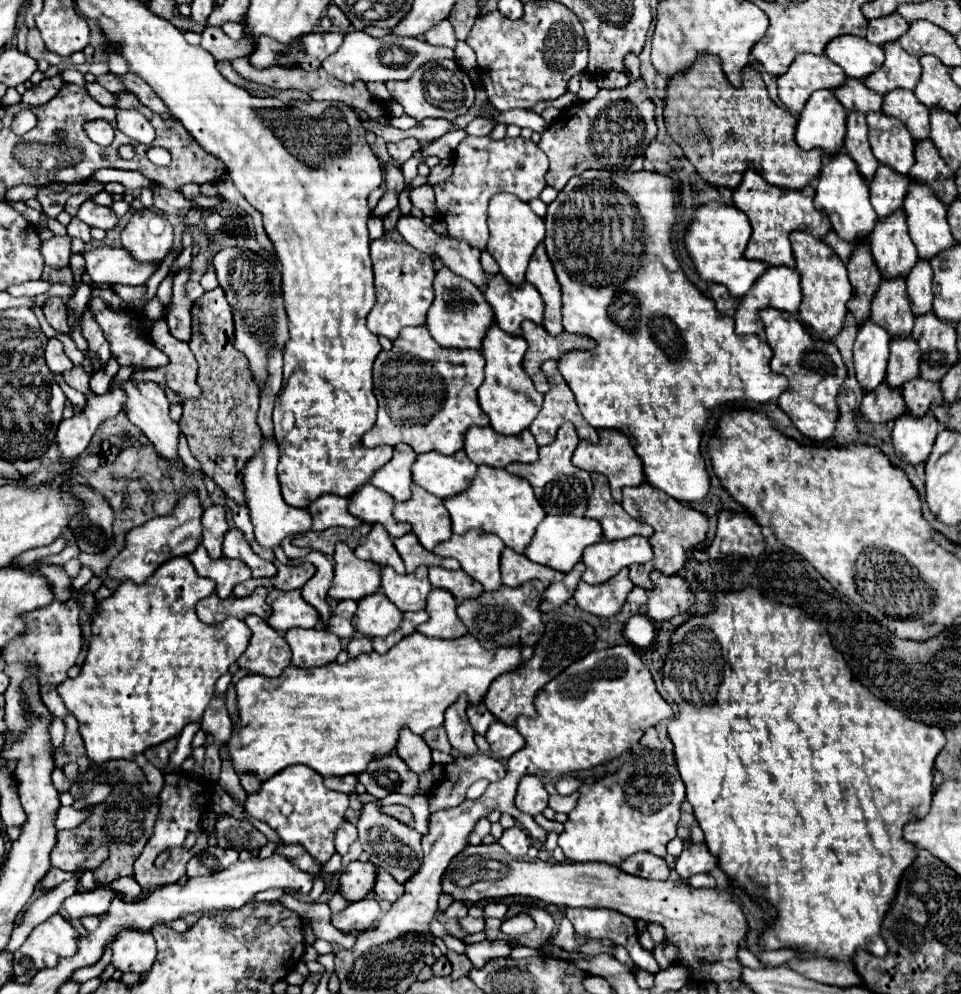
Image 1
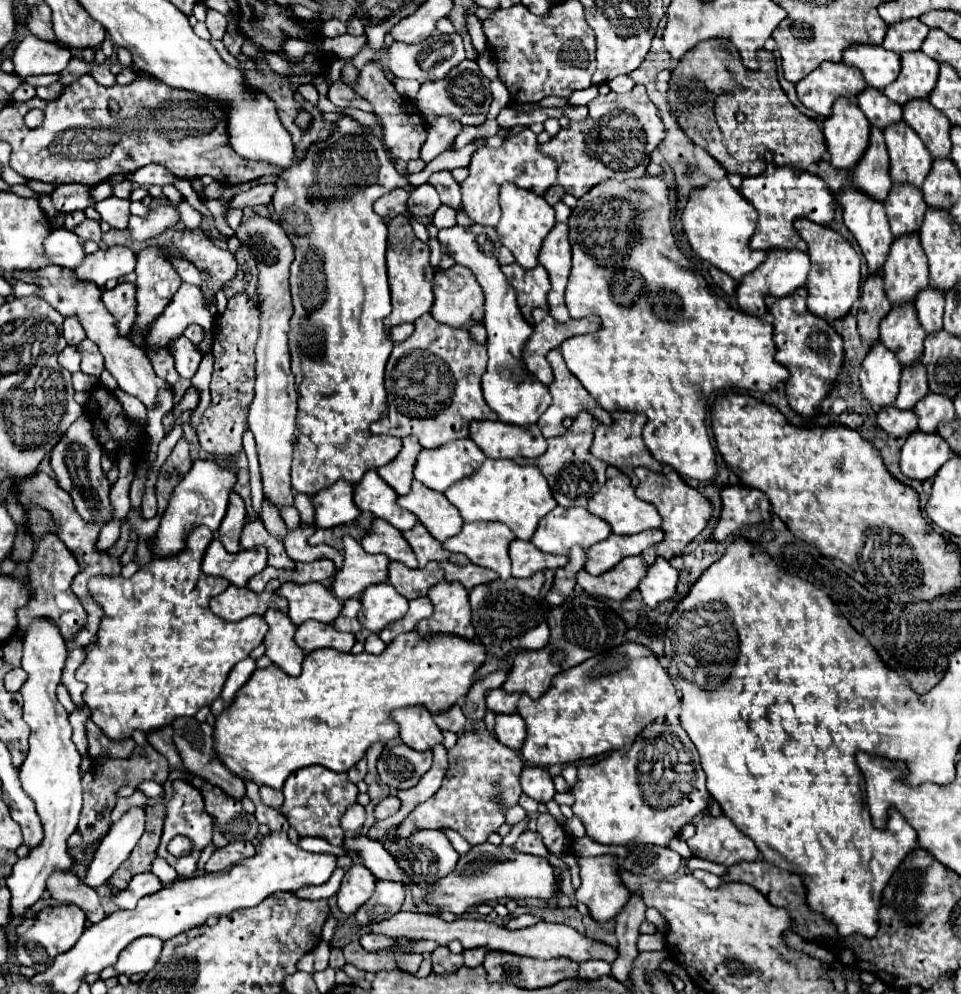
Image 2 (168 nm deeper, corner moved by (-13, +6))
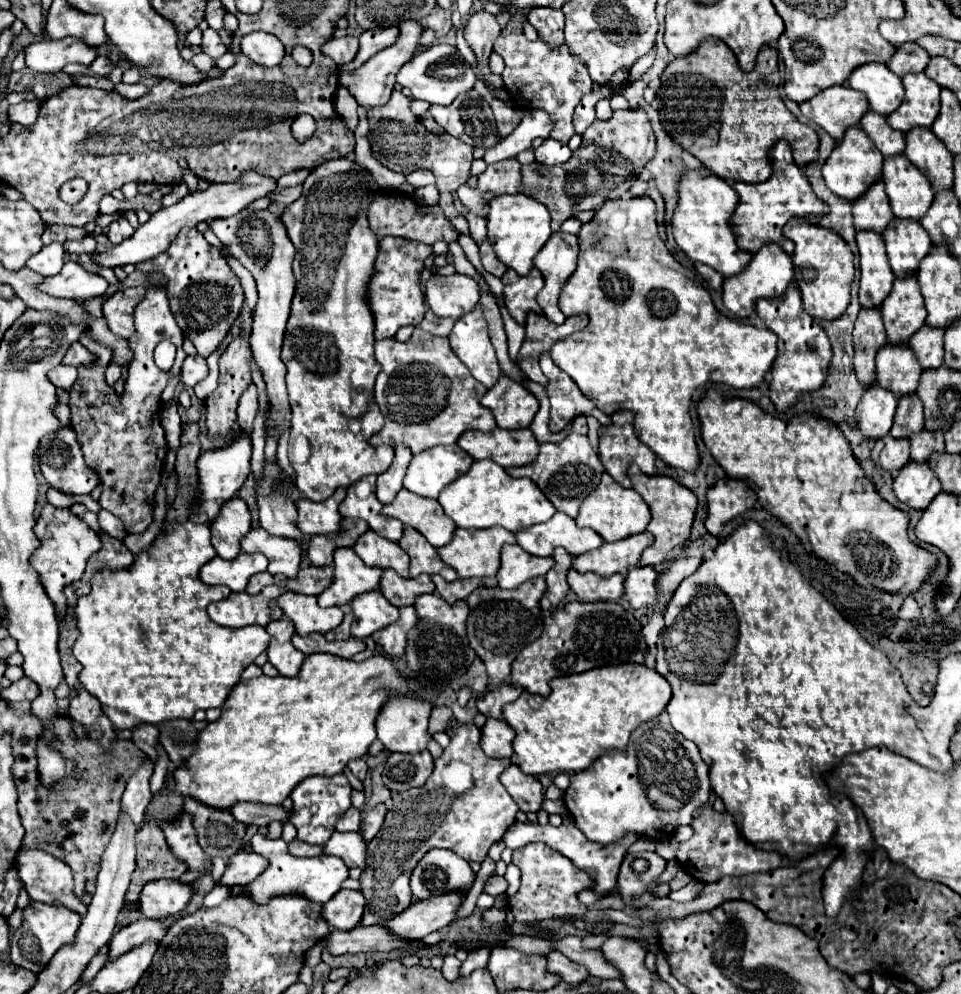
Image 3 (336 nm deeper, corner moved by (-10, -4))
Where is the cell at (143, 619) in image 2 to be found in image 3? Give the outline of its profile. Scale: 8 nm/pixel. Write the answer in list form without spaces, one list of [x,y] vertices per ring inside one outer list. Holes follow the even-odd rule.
[[[184,522],[176,524],[172,532],[160,534],[152,546],[136,556],[130,568],[122,572],[98,572],[92,576],[90,594],[82,596],[76,606],[76,620],[80,638],[72,654],[82,664],[78,674],[80,684],[100,704],[102,712],[110,718],[114,730],[132,730],[140,724],[162,724],[174,718],[192,718],[196,710],[222,706],[230,690],[236,686],[242,670],[260,656],[270,642],[264,628],[222,628],[208,618],[206,606],[212,600],[222,600],[230,588],[210,588],[200,580],[200,568],[216,556],[210,544],[208,524]]]

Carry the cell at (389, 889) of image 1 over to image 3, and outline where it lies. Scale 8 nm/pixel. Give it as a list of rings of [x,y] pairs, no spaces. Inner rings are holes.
[[[334,832],[334,836],[324,846],[324,854],[332,854],[344,860],[348,868],[366,870],[368,842],[360,832]]]

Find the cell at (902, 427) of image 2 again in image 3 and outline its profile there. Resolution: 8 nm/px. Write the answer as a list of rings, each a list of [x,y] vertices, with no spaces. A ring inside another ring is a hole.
[[[890,434],[882,436],[874,442],[872,458],[888,472],[900,470],[910,460],[910,442],[908,438],[892,438]]]

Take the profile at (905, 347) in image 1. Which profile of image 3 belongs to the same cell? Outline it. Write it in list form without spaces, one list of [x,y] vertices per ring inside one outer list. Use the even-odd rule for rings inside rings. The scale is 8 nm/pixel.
[[[916,394],[902,396],[898,400],[898,408],[894,414],[894,424],[890,434],[894,438],[908,438],[912,432],[920,432],[924,428],[924,408],[922,400]]]

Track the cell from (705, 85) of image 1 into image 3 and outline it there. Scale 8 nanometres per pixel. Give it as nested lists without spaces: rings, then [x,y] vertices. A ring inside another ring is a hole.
[[[714,38],[704,40],[694,54],[672,60],[662,72],[662,86],[656,94],[660,100],[660,120],[668,124],[670,134],[696,156],[704,168],[712,170],[722,180],[766,182],[770,176],[768,154],[780,140],[790,144],[794,162],[806,168],[818,158],[818,136],[810,126],[800,124],[784,106],[776,86],[780,78],[774,72],[778,62],[778,51],[769,45],[763,46],[754,70],[746,74],[724,42]],[[771,72],[768,76],[774,80],[774,88],[766,88],[765,77]],[[748,80],[750,84],[746,84]]]

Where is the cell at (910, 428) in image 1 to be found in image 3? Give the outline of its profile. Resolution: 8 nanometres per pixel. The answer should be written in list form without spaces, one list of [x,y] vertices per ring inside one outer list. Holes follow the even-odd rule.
[[[910,460],[904,468],[898,470],[894,480],[896,498],[918,510],[926,508],[940,490],[942,484],[928,462]]]

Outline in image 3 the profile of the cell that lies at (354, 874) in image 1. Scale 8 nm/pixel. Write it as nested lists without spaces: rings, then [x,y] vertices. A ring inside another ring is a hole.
[[[360,890],[336,892],[322,908],[322,918],[336,930],[352,930],[360,924],[366,898]]]

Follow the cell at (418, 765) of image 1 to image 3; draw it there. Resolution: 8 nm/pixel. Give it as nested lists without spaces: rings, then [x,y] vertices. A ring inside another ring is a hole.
[[[390,698],[376,720],[378,740],[390,752],[418,754],[426,750],[432,740],[432,734],[428,732],[430,710],[432,704],[422,698]]]

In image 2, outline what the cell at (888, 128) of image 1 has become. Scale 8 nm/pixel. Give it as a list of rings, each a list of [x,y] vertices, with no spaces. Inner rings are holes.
[[[905,122],[889,126],[883,134],[891,158],[889,174],[893,184],[911,184],[915,188],[921,188],[933,164],[933,158],[925,150],[921,138],[917,138],[917,134],[909,130]]]

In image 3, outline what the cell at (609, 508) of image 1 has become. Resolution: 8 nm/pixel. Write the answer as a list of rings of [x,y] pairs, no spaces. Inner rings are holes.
[[[604,474],[598,488],[582,502],[576,524],[596,530],[606,542],[618,542],[644,532],[650,524],[650,510],[642,496],[638,496],[638,492],[634,492],[632,488],[622,488],[618,482],[612,480],[612,476]]]

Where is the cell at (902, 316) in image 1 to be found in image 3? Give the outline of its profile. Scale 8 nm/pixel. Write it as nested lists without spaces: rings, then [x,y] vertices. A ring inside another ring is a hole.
[[[886,344],[886,348],[882,346],[876,354],[876,382],[882,388],[892,390],[898,398],[916,392],[916,386],[920,382],[920,374],[922,374],[922,366],[918,364],[912,348],[908,344]]]

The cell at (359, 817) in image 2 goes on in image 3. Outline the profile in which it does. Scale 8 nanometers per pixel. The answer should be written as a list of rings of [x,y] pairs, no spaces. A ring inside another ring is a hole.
[[[350,808],[346,812],[346,816],[342,816],[342,820],[336,824],[338,832],[358,832],[360,830],[360,810]]]

